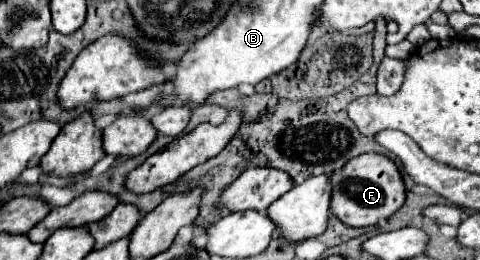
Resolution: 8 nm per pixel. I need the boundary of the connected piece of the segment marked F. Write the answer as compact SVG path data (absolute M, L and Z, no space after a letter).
M360 154L332 174L332 212L348 226L376 226L406 202L406 184L398 166L380 154Z

